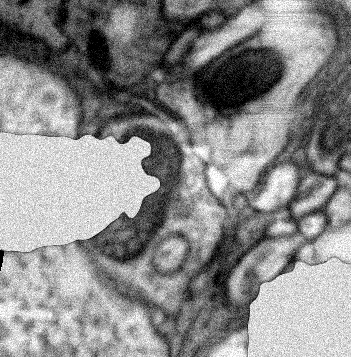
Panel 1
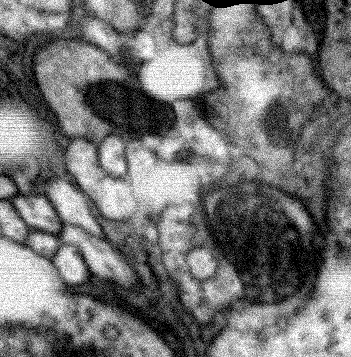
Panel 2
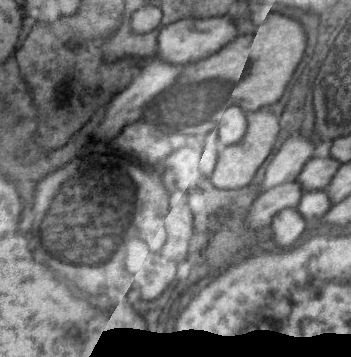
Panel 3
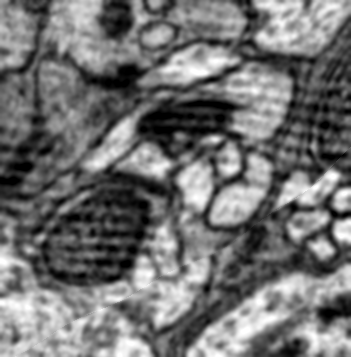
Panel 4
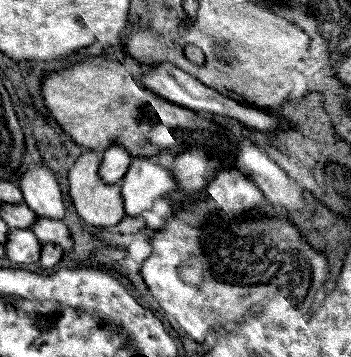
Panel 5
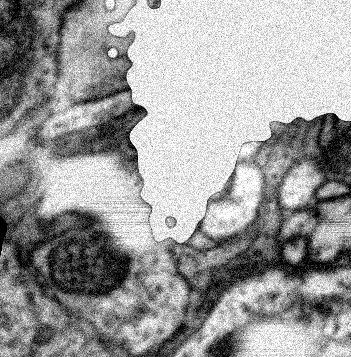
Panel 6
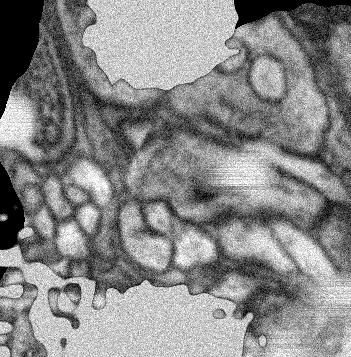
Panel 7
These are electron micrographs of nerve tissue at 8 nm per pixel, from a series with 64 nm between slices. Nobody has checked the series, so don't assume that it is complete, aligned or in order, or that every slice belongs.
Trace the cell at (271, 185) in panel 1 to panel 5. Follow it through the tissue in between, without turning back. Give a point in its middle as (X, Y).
(41, 192)

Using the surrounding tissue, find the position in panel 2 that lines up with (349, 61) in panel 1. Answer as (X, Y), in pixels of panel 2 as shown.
(11, 83)

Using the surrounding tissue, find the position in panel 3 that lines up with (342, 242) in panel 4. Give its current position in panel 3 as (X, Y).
(315, 210)

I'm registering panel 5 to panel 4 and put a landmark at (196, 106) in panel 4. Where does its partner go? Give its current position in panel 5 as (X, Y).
(178, 130)

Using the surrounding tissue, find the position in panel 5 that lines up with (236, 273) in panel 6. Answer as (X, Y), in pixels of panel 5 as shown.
(98, 258)

